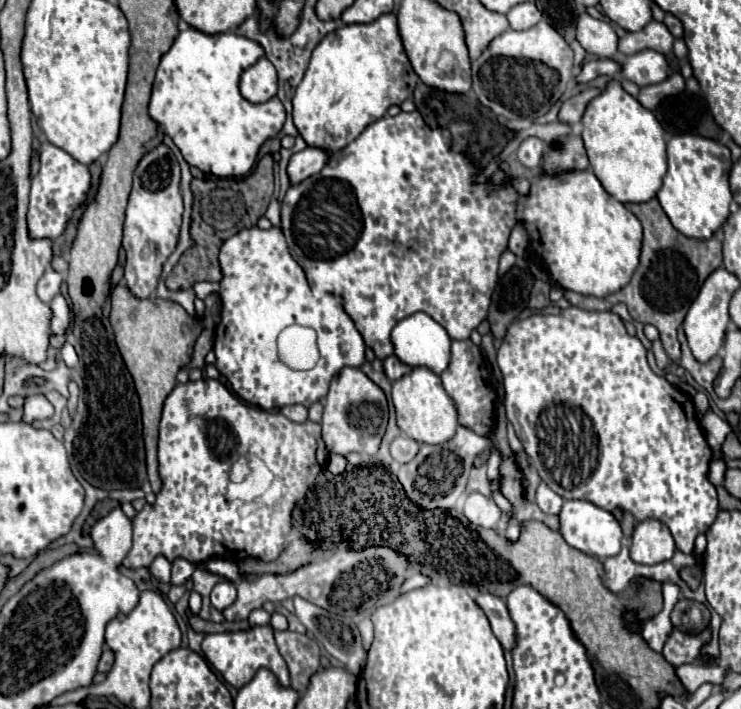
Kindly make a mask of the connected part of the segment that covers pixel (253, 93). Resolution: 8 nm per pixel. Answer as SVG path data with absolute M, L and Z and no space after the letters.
M262 57L242 73L240 91L252 103L264 103L276 95L278 79L274 65Z

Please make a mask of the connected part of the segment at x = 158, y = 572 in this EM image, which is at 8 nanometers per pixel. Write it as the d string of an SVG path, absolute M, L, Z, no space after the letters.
M158 557L150 565L150 573L160 581L160 583L170 583L170 561L166 557Z

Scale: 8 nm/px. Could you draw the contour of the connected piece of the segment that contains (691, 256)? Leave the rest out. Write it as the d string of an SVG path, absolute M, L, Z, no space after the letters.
M658 199L648 203L628 203L626 205L644 227L640 265L632 281L620 289L616 299L628 307L632 319L640 323L650 323L660 331L660 341L672 361L680 359L680 343L676 339L676 329L682 325L690 303L696 299L706 277L722 265L722 241L714 235L710 241L696 241L678 233L662 211Z

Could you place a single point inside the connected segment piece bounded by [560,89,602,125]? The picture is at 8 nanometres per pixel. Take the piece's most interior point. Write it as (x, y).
(573, 109)

